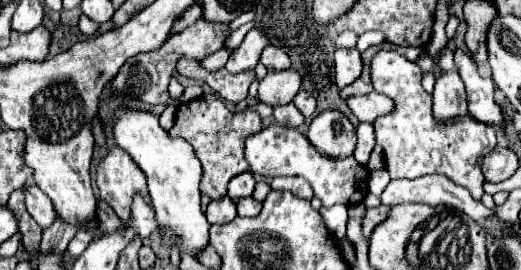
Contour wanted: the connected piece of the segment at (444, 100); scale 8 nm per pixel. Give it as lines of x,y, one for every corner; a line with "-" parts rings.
449,47
439,51
437,65
443,69
443,77
435,83
433,91
433,115
439,123
469,115
465,101
465,87
453,65
453,51

